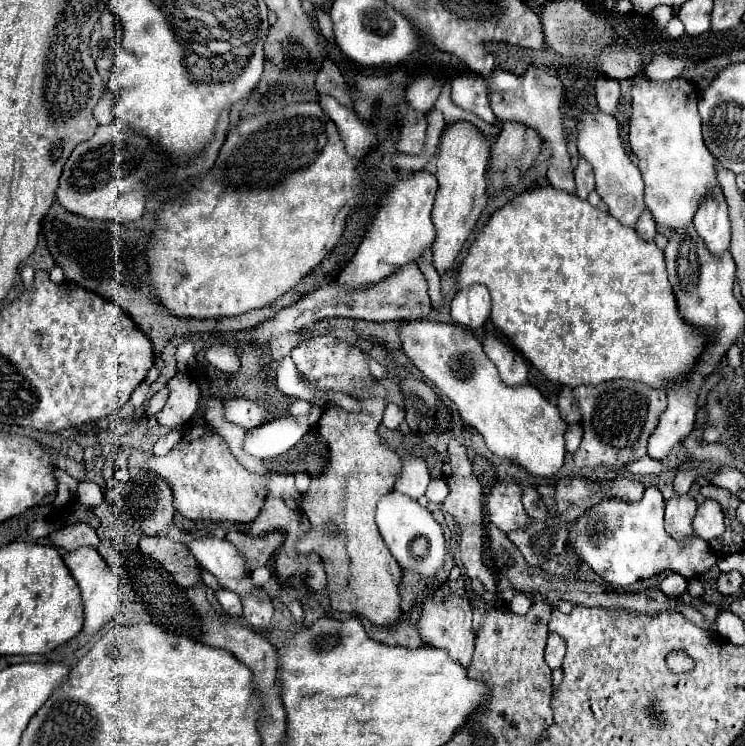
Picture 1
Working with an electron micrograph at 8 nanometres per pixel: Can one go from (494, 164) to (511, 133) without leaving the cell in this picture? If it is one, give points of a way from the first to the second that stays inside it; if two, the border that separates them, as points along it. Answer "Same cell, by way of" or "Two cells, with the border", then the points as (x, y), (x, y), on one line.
Same cell, by way of (510, 151)

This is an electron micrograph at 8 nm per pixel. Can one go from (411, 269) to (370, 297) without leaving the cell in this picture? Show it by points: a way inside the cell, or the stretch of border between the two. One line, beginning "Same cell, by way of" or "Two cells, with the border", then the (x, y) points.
Same cell, by way of (390, 287)

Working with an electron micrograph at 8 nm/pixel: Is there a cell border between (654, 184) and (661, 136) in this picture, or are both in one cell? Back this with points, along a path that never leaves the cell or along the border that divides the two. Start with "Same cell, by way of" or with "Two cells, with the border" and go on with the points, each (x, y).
Same cell, by way of (657, 159)

